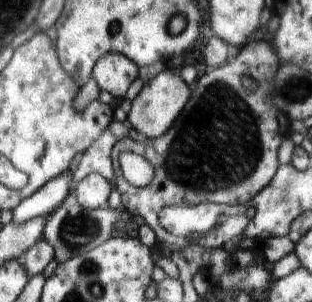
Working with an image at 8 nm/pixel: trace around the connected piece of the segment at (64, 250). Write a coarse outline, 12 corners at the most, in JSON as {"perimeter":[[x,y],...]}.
{"perimeter":[[75,182],[47,219],[57,263],[111,238],[122,210],[83,207]]}

